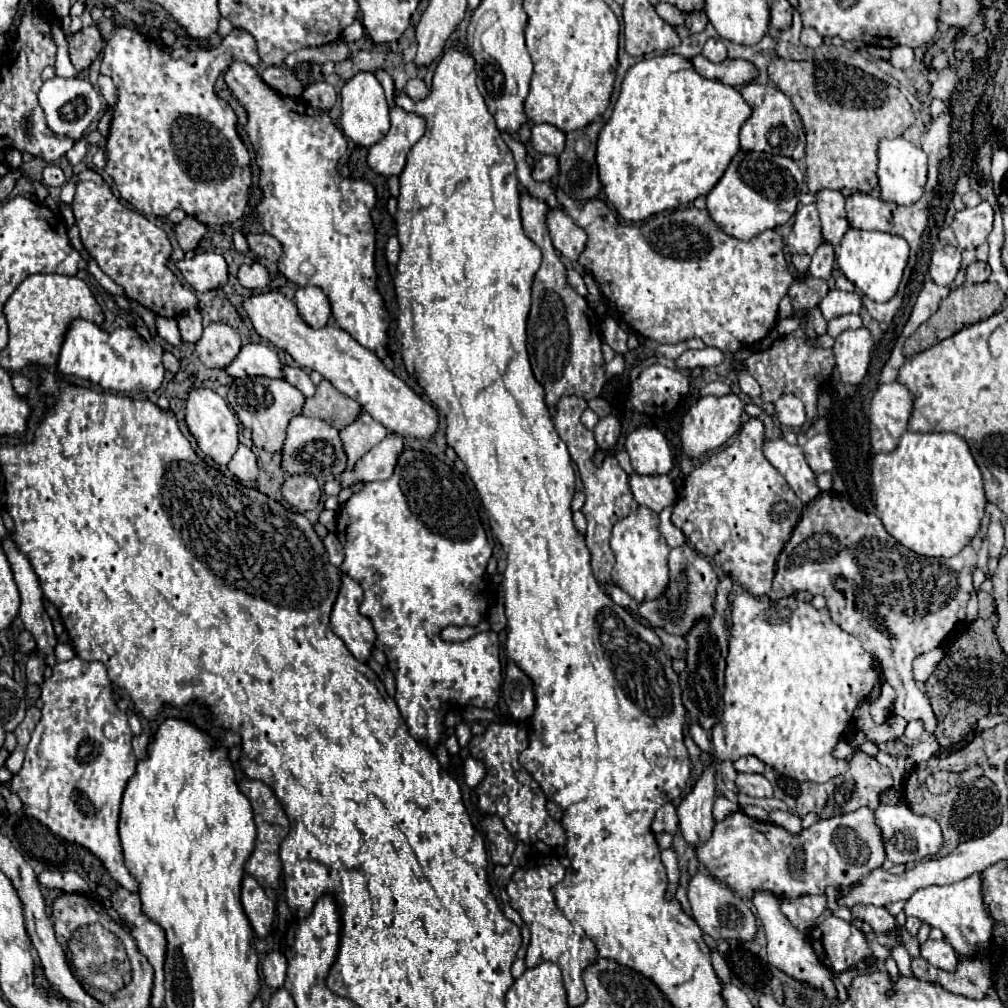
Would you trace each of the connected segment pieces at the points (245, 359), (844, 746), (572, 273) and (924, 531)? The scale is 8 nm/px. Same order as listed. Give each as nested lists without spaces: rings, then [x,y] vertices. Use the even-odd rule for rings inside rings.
[[[244,344],[238,356],[224,368],[224,372],[232,378],[242,376],[268,376],[282,378],[282,362],[276,352],[272,352],[264,344]]]
[[[840,740],[838,744],[836,744],[836,748],[832,750],[832,756],[834,758],[848,758],[848,756],[852,756],[856,750],[850,746],[850,742],[848,740]]]
[[[568,270],[568,282],[570,282],[570,286],[572,286],[578,294],[586,296],[586,284],[584,284],[582,276],[580,276],[576,270]]]
[[[906,432],[898,448],[890,454],[876,454],[872,460],[872,484],[876,492],[876,512],[888,530],[902,546],[922,556],[950,558],[956,556],[980,530],[986,496],[982,474],[970,454],[964,438],[952,432]]]

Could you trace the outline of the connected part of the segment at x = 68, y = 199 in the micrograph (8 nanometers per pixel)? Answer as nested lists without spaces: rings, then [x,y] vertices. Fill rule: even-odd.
[[[73,174],[71,176],[71,179],[69,179],[66,182],[66,184],[64,184],[64,186],[66,187],[63,187],[61,189],[60,201],[62,203],[65,203],[67,206],[70,206],[74,199],[74,194],[76,191],[75,186],[76,186],[77,181],[78,181],[77,174]]]

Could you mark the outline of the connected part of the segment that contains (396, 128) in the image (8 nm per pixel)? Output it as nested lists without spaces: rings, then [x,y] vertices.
[[[400,106],[390,108],[390,130],[388,134],[370,146],[368,164],[378,174],[390,176],[400,174],[406,164],[410,148],[424,136],[426,120],[414,112],[404,112]]]

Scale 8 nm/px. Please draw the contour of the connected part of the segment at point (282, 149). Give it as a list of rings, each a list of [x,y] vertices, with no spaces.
[[[232,62],[224,72],[224,80],[248,112],[246,132],[256,150],[256,164],[260,166],[260,188],[264,190],[264,200],[258,204],[258,220],[268,234],[280,240],[284,248],[284,254],[278,260],[280,272],[298,286],[320,286],[330,300],[336,324],[354,336],[364,348],[372,350],[380,360],[384,360],[390,314],[376,288],[376,230],[370,218],[370,206],[376,204],[376,192],[364,180],[340,178],[336,166],[348,148],[344,134],[338,130],[338,126],[332,124],[328,112],[312,108],[304,98],[286,98],[276,94],[246,62]]]

